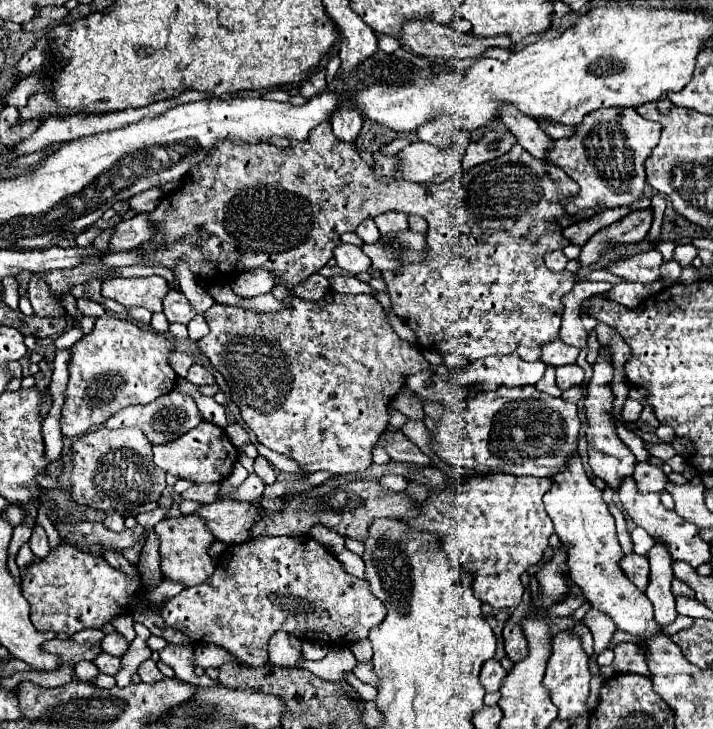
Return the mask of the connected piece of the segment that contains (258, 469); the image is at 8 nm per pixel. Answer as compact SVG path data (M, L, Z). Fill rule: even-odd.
M257 457L255 459L255 473L259 475L259 479L267 485L271 479L275 479L275 471L273 471L273 467L271 467L271 463L265 459L265 457Z

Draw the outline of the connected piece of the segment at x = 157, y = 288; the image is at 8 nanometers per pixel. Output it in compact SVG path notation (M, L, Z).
M135 277L135 279L107 279L101 295L113 299L123 307L145 307L151 313L161 311L161 301L167 295L167 281L163 277Z

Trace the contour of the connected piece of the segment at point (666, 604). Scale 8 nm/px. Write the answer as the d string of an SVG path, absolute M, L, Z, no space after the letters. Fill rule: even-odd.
M655 543L655 547L647 553L649 565L651 565L651 575L649 575L649 587L645 595L653 603L655 609L655 619L661 625L669 625L677 619L677 609L675 609L675 597L671 593L671 555L661 547L661 543Z

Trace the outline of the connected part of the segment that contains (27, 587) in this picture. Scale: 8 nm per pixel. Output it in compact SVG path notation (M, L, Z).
M59 545L43 561L31 563L21 583L23 597L31 605L31 621L35 629L69 635L83 629L99 629L111 617L127 613L127 597L139 589L139 581L125 577L103 557L97 559L93 555L85 555L69 545Z

